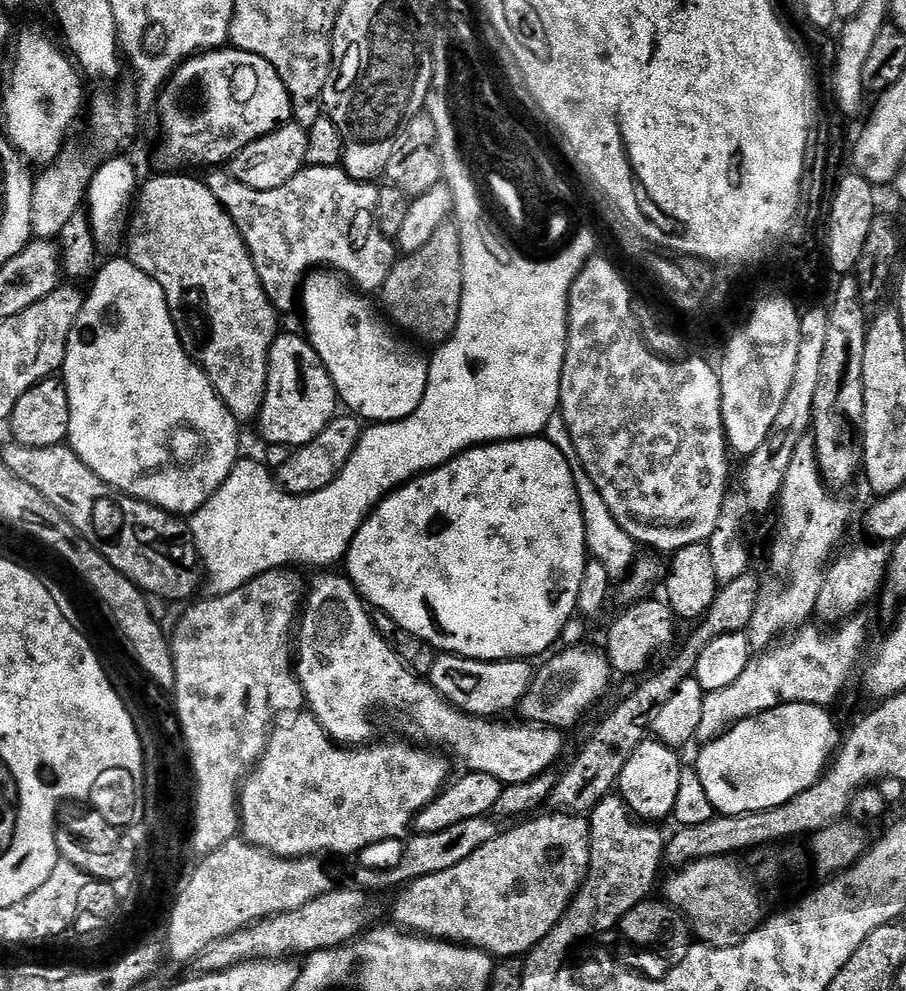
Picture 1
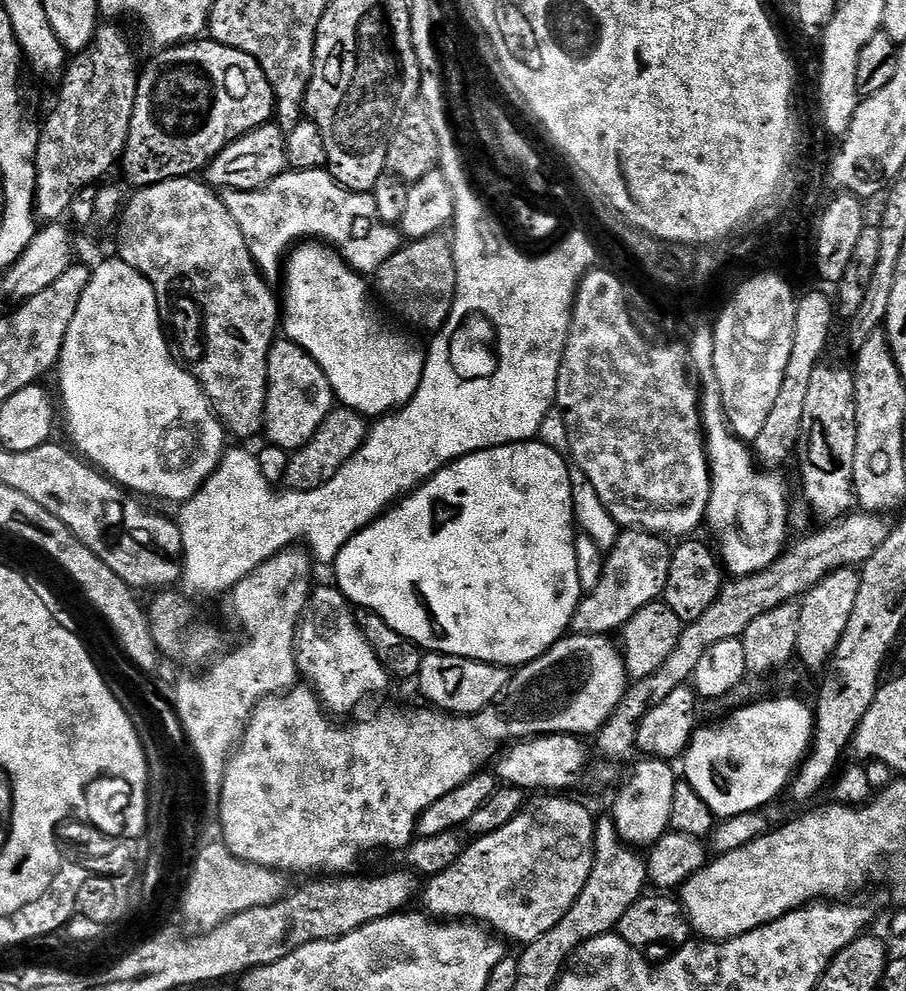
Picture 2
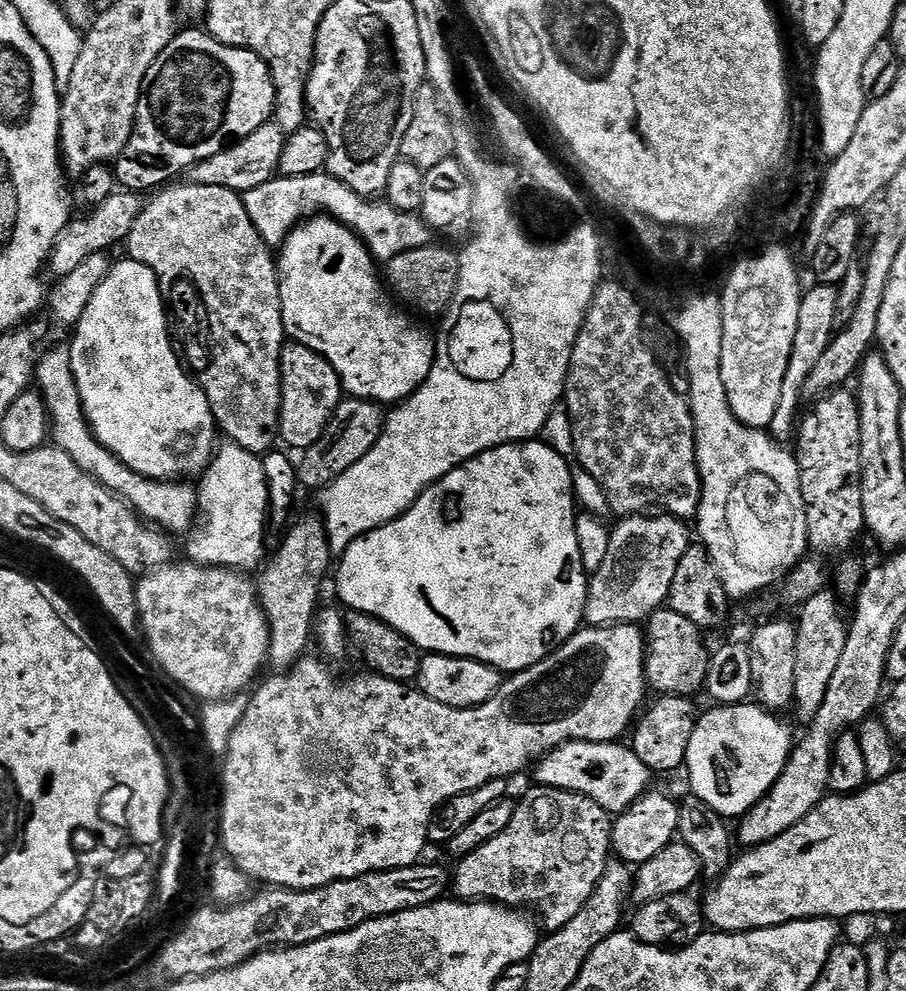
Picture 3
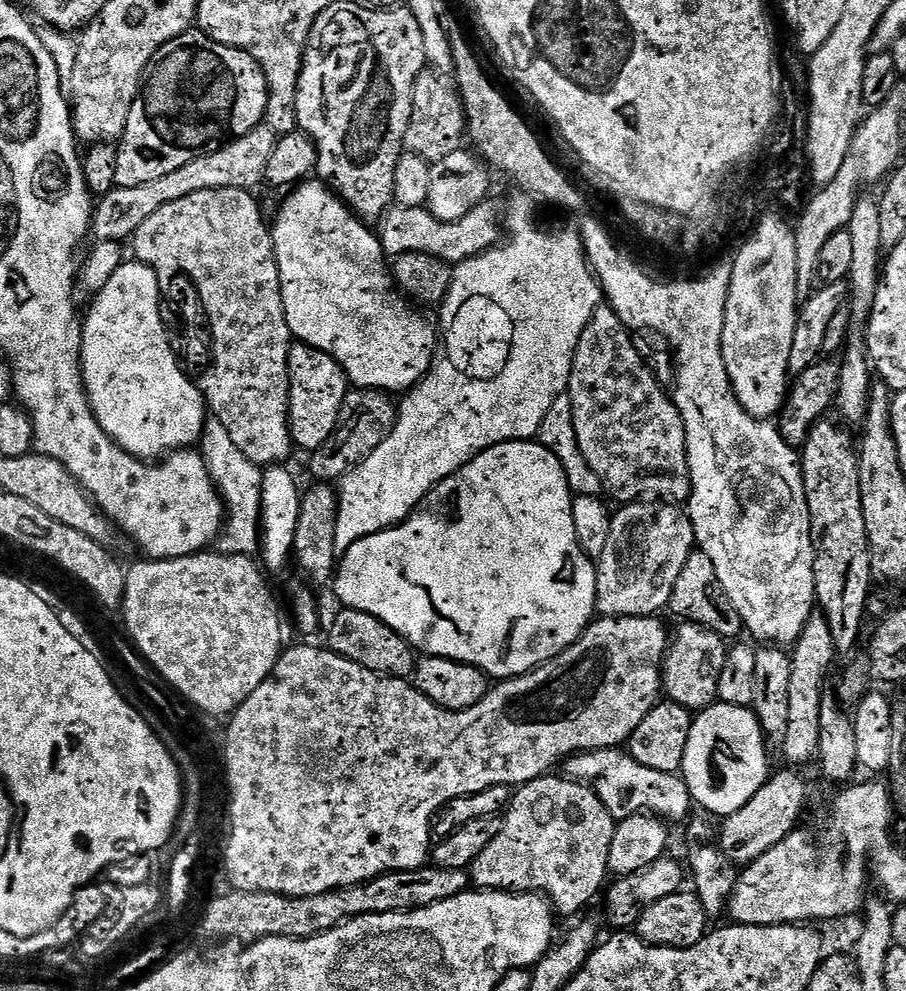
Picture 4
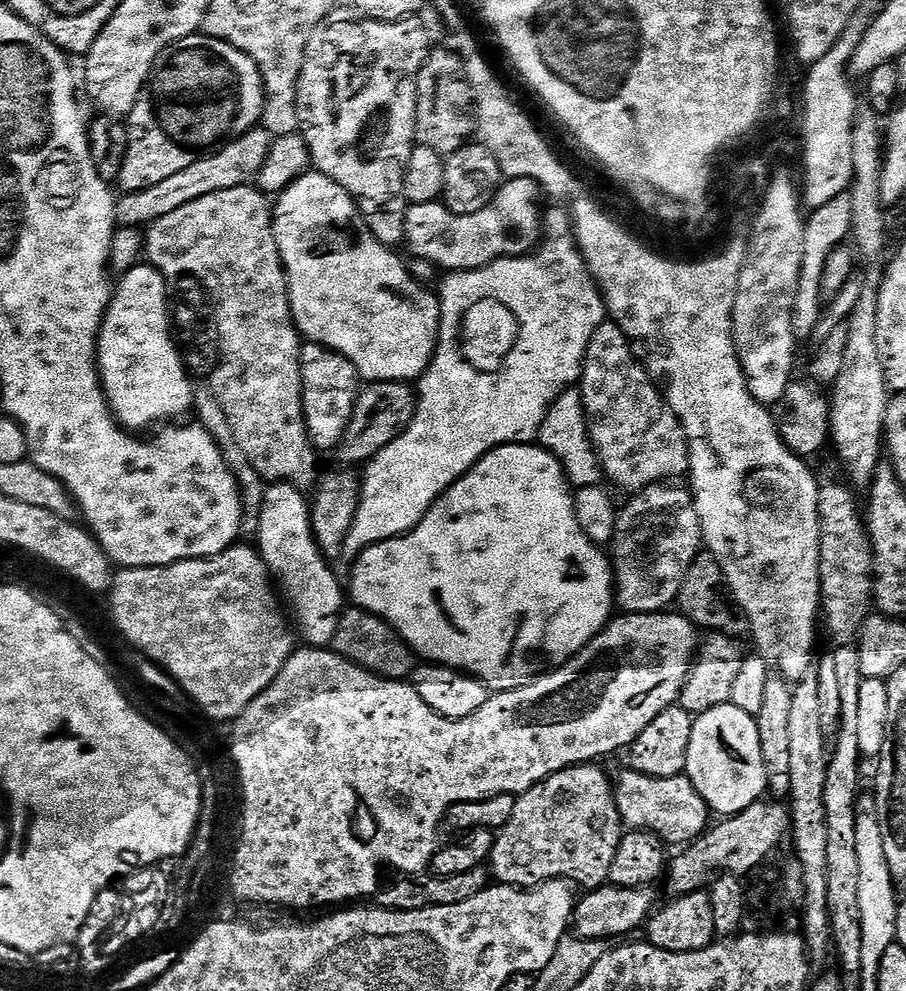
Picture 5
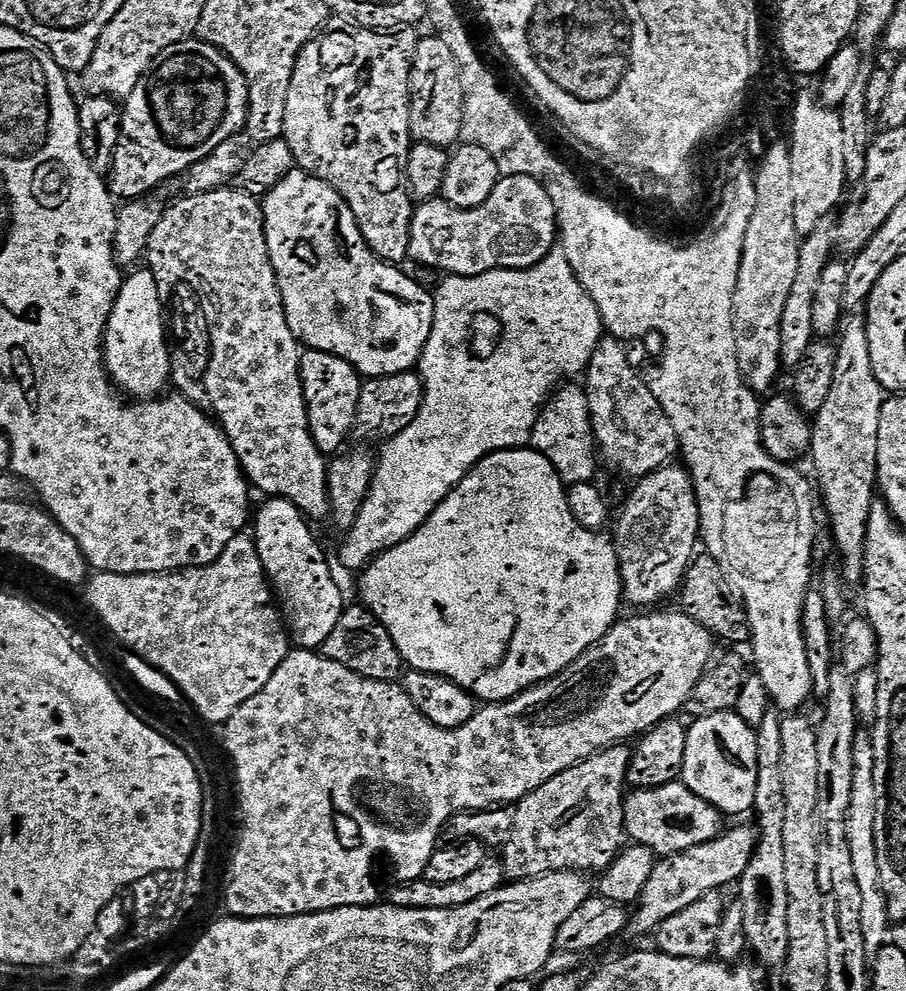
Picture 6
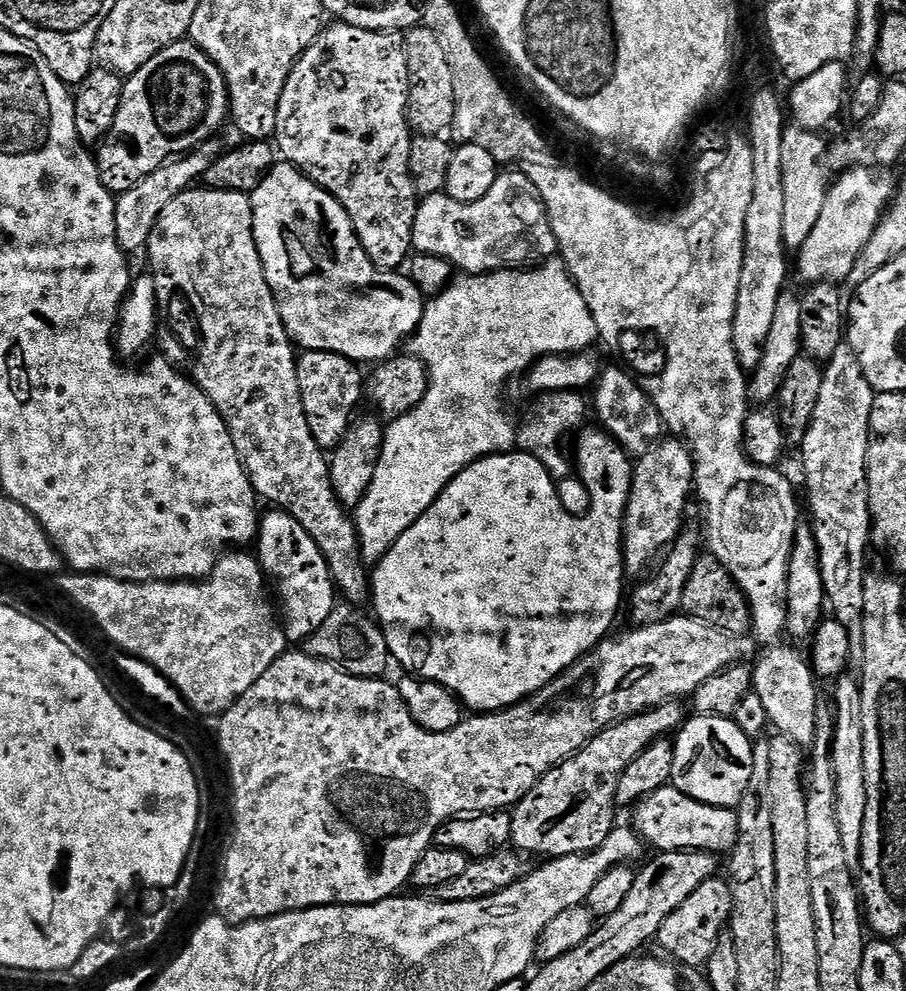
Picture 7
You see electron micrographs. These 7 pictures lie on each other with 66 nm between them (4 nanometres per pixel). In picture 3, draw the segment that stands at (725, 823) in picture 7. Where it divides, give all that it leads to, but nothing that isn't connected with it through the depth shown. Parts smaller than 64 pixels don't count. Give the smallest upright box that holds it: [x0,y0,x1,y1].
[536,740,654,814]

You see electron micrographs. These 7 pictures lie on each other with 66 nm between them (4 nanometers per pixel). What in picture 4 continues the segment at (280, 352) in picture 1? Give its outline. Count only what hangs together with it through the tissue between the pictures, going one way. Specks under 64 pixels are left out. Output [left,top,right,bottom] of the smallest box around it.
[288,343,350,454]

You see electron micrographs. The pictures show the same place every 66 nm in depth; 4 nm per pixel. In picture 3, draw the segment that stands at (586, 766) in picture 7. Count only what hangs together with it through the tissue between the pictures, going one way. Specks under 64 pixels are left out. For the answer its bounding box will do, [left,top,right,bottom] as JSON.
[454,786,613,932]

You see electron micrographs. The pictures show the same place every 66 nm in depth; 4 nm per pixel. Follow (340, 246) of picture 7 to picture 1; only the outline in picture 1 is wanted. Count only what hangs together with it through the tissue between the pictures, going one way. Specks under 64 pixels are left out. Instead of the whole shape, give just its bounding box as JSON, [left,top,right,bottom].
[302,270,429,422]

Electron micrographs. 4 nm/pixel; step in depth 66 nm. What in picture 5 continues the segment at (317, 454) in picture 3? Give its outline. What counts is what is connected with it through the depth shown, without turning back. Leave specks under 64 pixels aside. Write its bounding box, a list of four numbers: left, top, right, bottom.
[334,380,417,466]

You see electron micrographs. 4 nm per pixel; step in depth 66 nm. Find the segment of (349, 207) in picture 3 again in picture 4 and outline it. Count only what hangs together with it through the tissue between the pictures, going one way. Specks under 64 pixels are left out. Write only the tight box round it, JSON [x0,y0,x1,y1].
[379,202,502,266]

